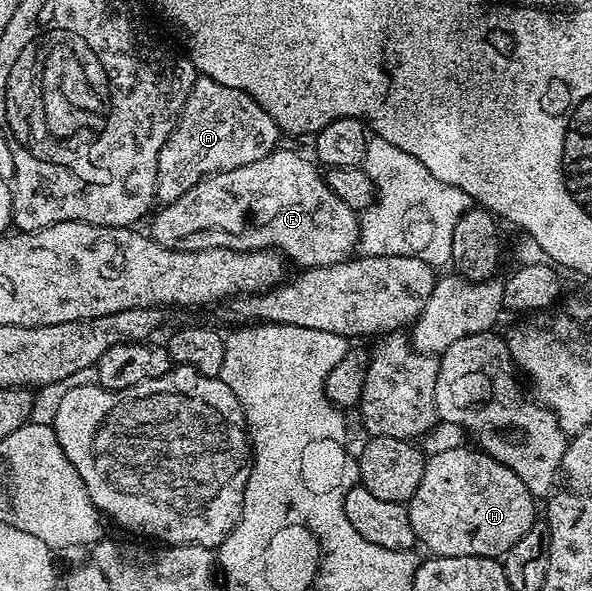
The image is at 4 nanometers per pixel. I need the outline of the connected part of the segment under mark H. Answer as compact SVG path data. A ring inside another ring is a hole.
M463 446L456 450L444 450L444 454L436 454L435 456L429 457L424 466L424 478L420 478L420 486L416 486L416 494L412 494L412 498L408 502L410 517L412 518L412 530L414 531L415 537L417 537L420 544L423 544L424 547L431 548L431 553L434 556L501 557L532 527L536 519L536 513L534 513L536 497L528 490L528 486L524 486L524 482L520 482L520 478L516 478L516 474L512 474L512 470L508 470L508 466L496 462L496 458L492 458L487 452L475 450L473 447L471 448L470 446Z

